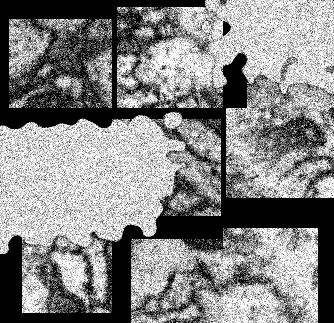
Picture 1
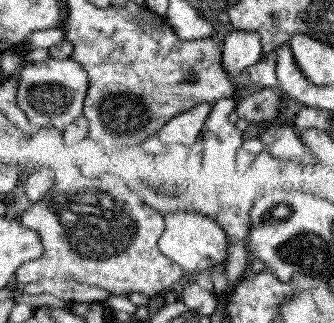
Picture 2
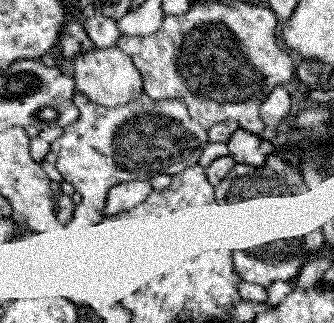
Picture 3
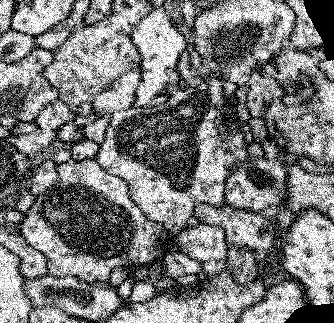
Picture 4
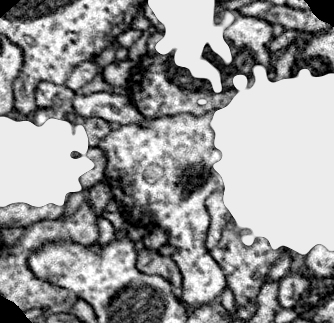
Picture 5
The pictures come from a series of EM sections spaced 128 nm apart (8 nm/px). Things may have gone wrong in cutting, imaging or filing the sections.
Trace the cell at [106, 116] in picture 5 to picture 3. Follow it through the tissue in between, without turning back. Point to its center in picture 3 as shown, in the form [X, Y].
[103, 31]

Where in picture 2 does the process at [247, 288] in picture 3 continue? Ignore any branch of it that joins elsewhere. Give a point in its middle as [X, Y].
[63, 50]

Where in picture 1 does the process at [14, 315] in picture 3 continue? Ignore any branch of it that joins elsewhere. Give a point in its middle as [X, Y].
[205, 142]

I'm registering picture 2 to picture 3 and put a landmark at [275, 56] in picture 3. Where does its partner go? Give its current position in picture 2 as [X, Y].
[30, 230]

